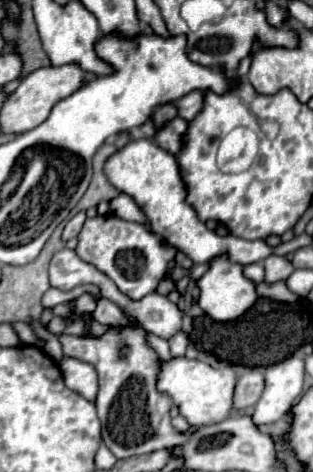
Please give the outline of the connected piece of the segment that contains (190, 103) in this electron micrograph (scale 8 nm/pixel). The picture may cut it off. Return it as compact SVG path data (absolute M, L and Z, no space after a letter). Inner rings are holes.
M202 90L190 92L188 96L184 96L184 98L180 98L180 100L176 102L176 106L178 106L178 116L182 116L182 118L188 120L188 122L192 122L192 120L198 116L198 112L202 110L202 104L204 104L204 92L202 92Z

